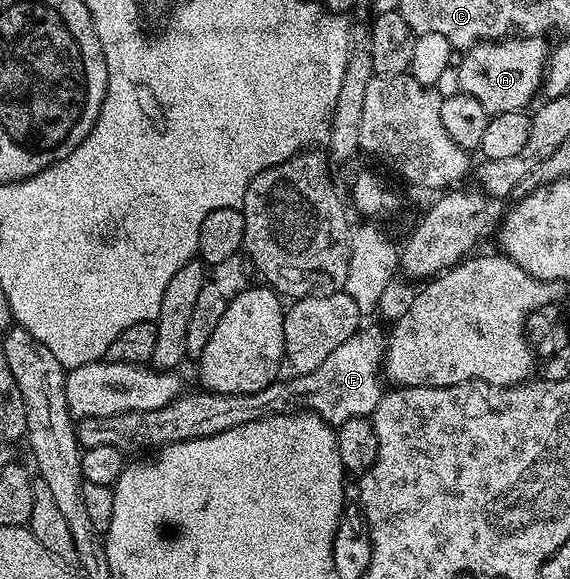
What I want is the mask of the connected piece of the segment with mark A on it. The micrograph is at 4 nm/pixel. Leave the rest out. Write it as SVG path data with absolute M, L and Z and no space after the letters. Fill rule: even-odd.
M522 35L475 43L463 54L466 56L458 67L457 90L476 97L491 116L529 108L546 77L547 59L552 50L551 44L546 44L546 41L541 35Z

